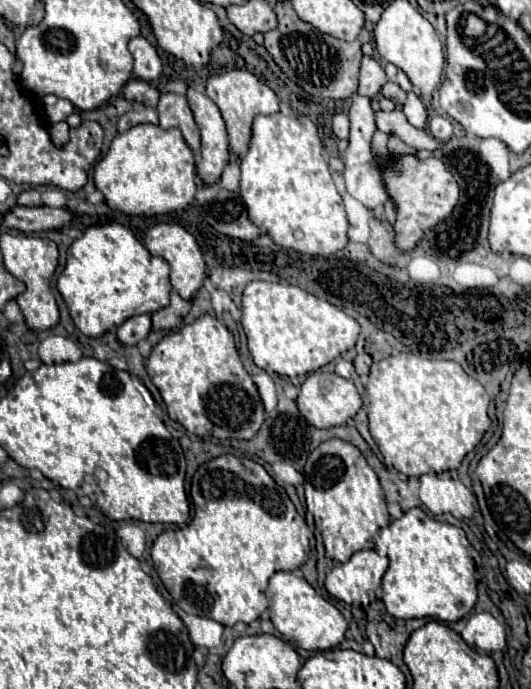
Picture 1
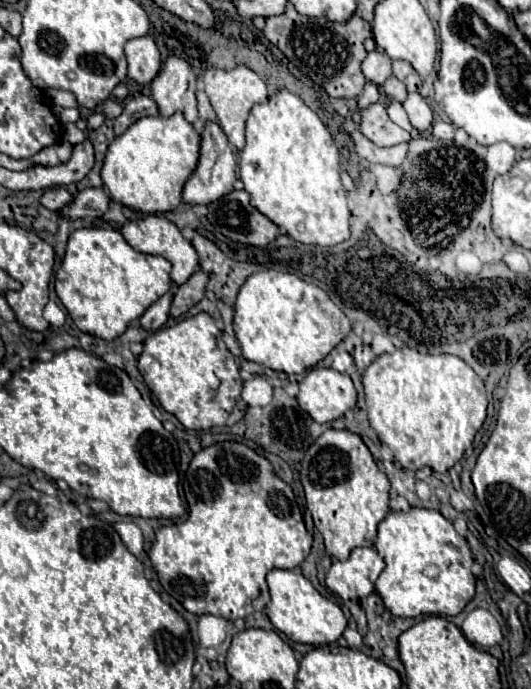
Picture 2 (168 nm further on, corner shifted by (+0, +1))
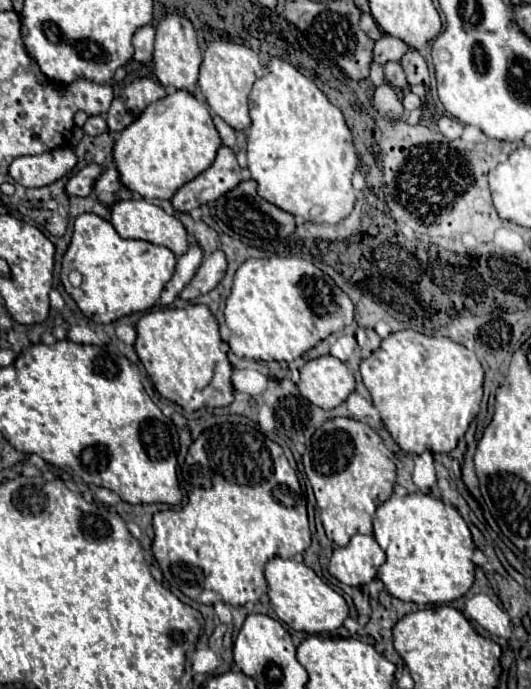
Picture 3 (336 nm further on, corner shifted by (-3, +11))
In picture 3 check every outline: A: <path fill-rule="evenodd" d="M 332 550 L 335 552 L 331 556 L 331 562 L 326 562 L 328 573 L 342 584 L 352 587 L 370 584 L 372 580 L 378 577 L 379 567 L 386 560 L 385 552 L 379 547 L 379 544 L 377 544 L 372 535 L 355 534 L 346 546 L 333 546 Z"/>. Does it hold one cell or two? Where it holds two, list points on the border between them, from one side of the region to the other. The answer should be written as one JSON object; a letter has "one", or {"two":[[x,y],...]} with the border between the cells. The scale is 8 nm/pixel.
{"A":"one"}

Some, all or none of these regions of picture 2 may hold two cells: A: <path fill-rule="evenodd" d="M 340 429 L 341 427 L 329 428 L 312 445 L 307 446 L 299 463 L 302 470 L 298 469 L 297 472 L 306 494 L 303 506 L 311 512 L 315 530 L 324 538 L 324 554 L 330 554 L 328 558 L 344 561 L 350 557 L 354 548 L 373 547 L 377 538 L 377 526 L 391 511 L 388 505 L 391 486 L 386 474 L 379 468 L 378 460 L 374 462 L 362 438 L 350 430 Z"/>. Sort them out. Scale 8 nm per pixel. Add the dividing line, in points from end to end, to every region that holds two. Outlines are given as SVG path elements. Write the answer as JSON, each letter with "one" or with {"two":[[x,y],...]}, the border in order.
{"A":"one"}

